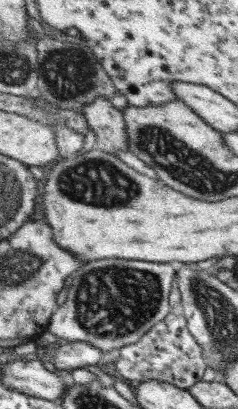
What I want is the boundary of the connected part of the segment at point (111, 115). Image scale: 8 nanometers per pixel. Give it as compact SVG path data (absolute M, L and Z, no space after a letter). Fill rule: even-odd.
M99 98L83 105L79 110L95 134L95 146L107 154L114 155L127 148L125 121L121 112L110 105L109 100Z

